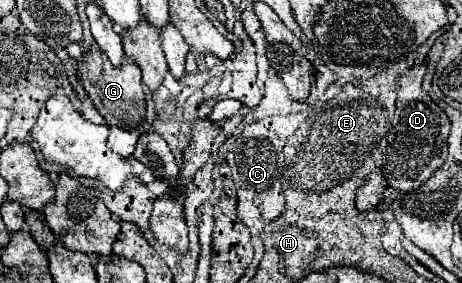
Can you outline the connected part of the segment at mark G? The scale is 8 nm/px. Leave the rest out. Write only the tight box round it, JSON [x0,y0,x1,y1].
[78,46,146,130]

